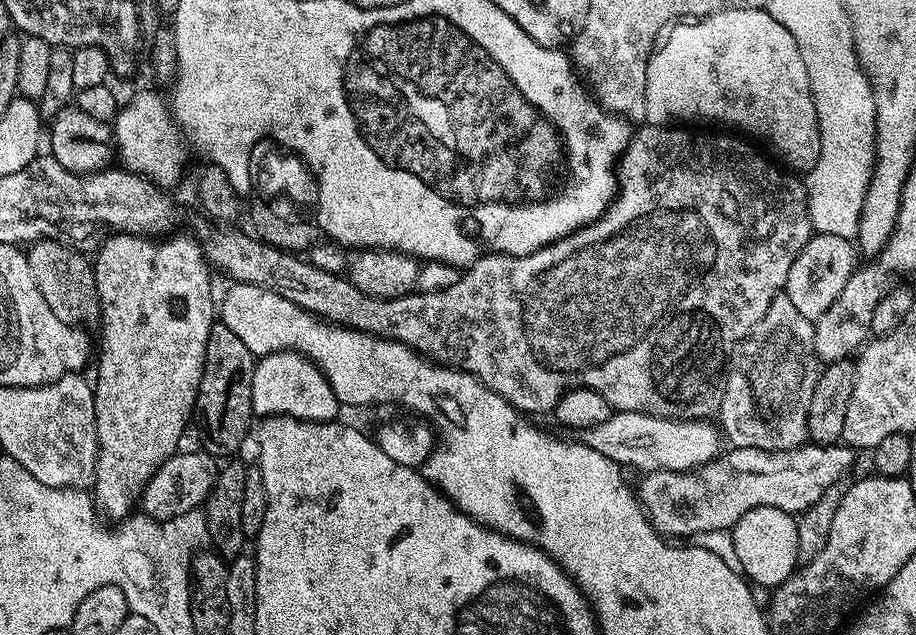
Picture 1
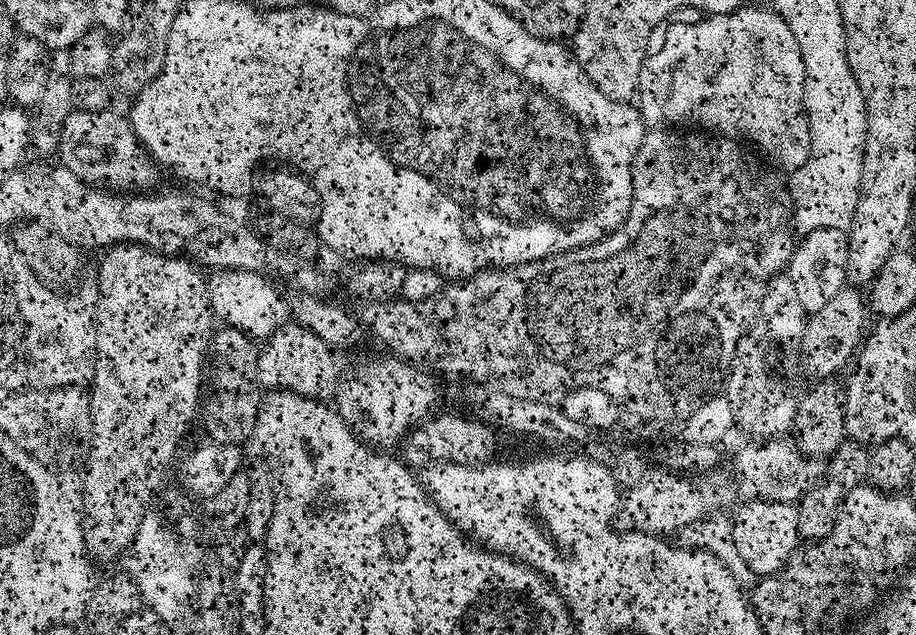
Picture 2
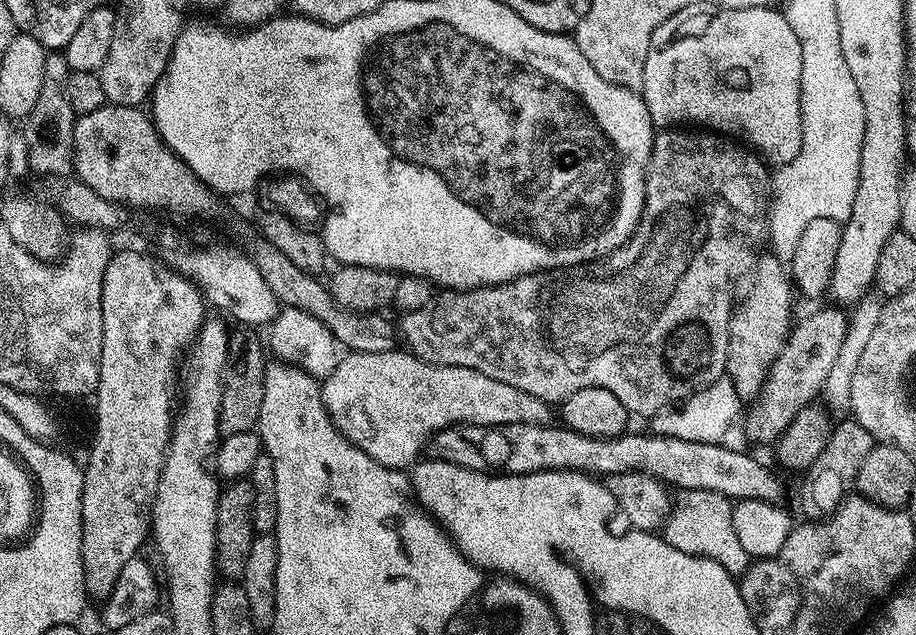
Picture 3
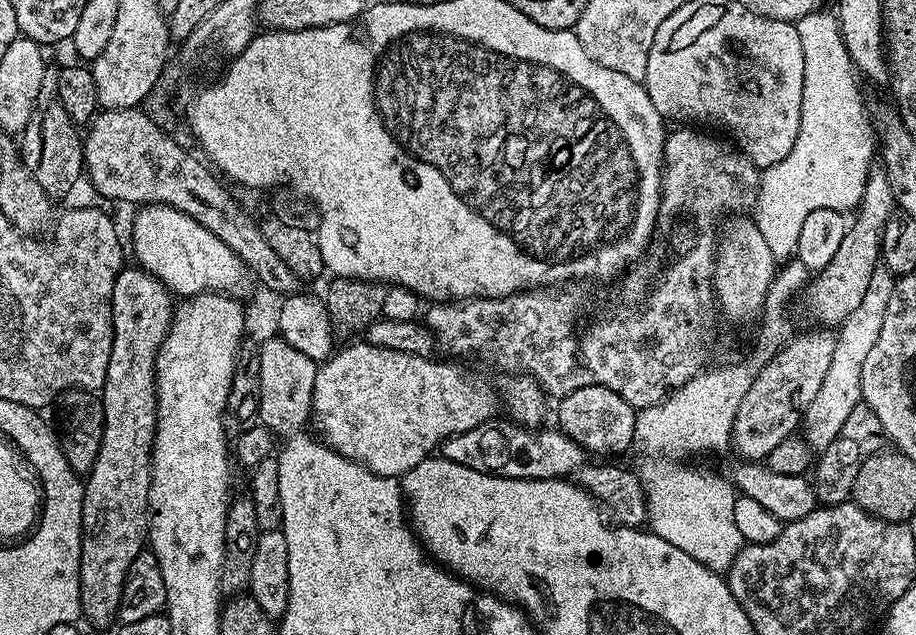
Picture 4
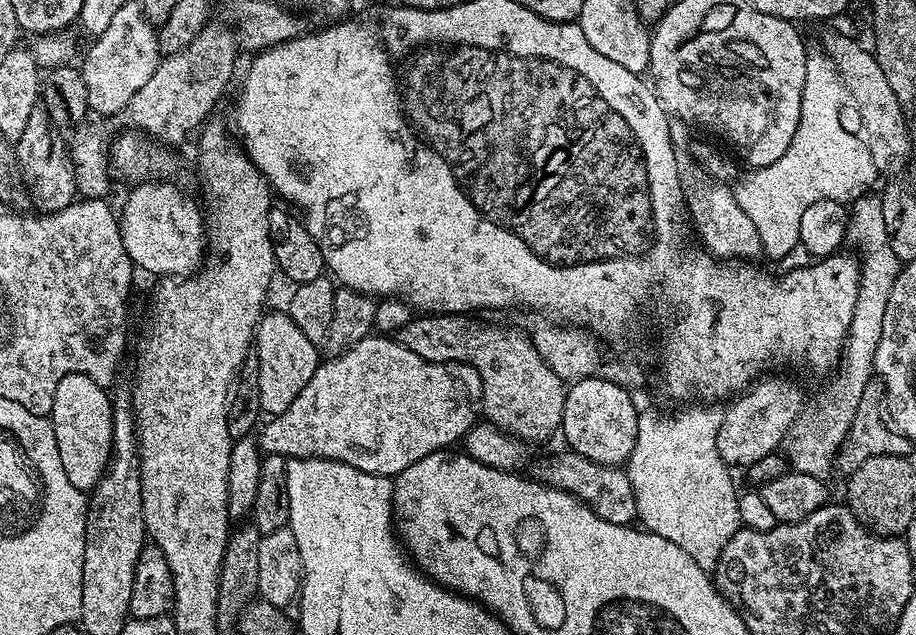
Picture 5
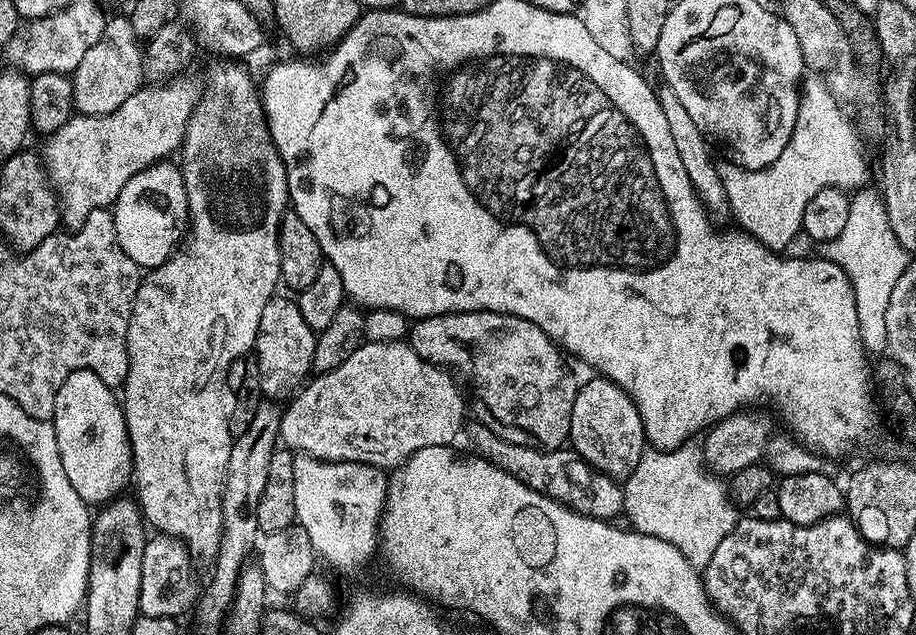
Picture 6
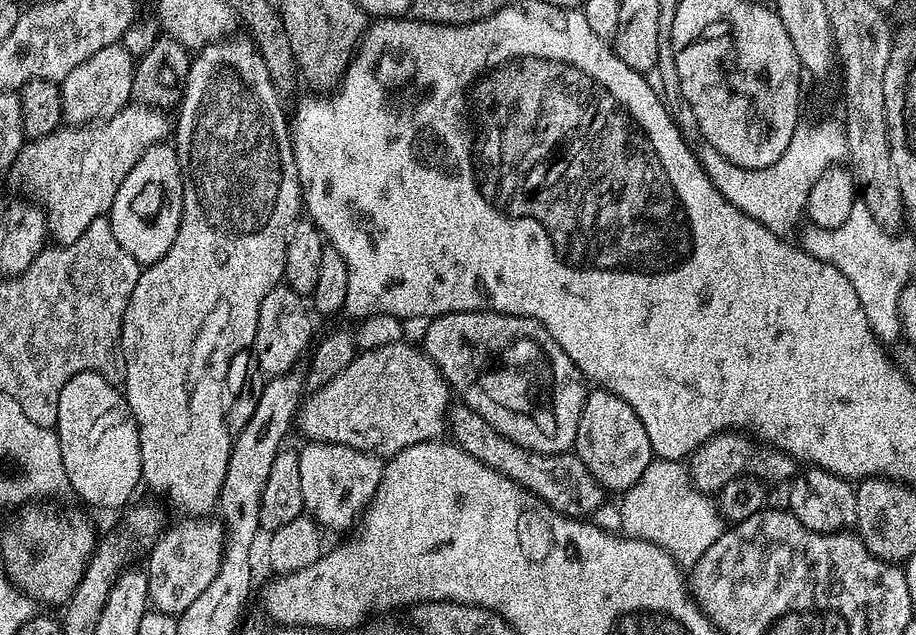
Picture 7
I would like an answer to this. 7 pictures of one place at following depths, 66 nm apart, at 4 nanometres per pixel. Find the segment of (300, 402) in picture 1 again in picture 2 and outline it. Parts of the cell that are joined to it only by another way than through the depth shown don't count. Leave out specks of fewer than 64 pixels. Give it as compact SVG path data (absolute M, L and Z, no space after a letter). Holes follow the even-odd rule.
M289 322L281 326L281 328L276 329L271 336L267 337L263 341L262 347L260 348L260 357L258 358L258 374L256 375L256 380L259 382L261 389L264 390L283 390L285 392L293 392L299 396L308 396L311 400L318 400L321 402L328 402L337 395L338 383L336 384L336 379L339 378L340 372L336 369L336 356L337 353L334 351L331 344L327 344L322 338L318 338L318 334L314 334L309 328L303 328L301 324L295 322Z

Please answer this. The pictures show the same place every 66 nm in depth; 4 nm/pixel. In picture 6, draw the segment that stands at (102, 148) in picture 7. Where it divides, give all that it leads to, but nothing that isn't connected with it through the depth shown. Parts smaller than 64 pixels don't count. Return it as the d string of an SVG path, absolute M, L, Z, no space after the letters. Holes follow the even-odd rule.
M179 74L171 77L163 82L153 83L151 86L141 86L134 94L130 94L130 98L126 98L126 102L122 102L122 106L118 106L118 110L114 110L110 114L102 114L101 116L81 116L73 114L70 122L66 122L66 126L58 126L58 130L51 133L47 137L48 142L42 147L42 159L44 168L48 171L48 179L52 181L52 187L55 188L57 196L60 198L60 211L62 220L69 229L75 230L80 227L82 222L86 222L88 215L99 208L111 209L115 205L118 194L122 194L122 186L126 186L126 182L130 182L130 178L134 178L134 174L138 174L142 170L146 170L152 164L161 163L171 152L179 153L184 146L186 138L186 126L190 122L190 118L194 114L194 110L200 101L200 95L204 93L204 84L196 76L188 76L189 74Z

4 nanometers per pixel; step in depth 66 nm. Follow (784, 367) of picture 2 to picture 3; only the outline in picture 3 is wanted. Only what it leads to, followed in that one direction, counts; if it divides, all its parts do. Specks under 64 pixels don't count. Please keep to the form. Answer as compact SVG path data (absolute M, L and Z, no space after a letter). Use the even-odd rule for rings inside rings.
M764 254L756 261L752 280L752 293L744 301L735 305L732 313L732 325L730 326L730 346L728 347L728 366L726 376L732 380L737 388L741 401L752 402L760 395L763 389L768 371L784 350L785 341L794 327L794 315L792 316L792 292L794 296L794 284L790 279L787 267L771 254Z

